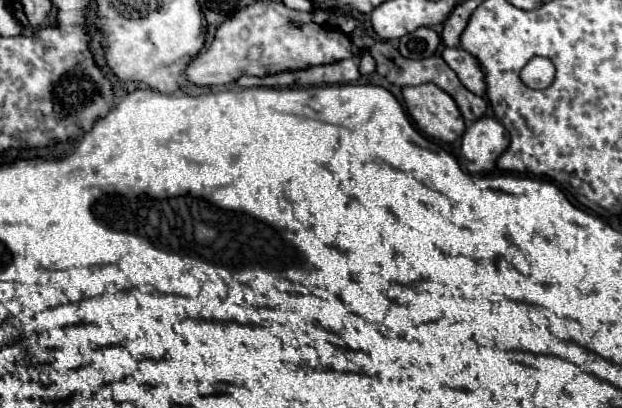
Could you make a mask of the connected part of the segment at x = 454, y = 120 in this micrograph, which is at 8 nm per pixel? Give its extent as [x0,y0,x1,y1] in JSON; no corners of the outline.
[402,83,466,143]

